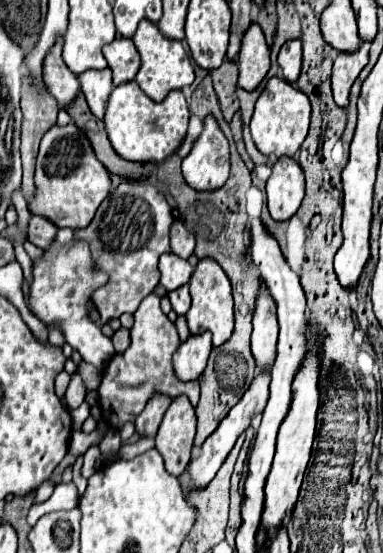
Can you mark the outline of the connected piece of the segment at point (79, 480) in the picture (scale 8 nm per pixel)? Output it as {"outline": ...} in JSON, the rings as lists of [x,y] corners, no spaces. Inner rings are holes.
{"outline":[[[83,455],[77,457],[76,462],[73,466],[73,482],[75,483],[78,493],[82,496],[87,488],[87,479],[81,475],[81,467],[83,464]]]}

